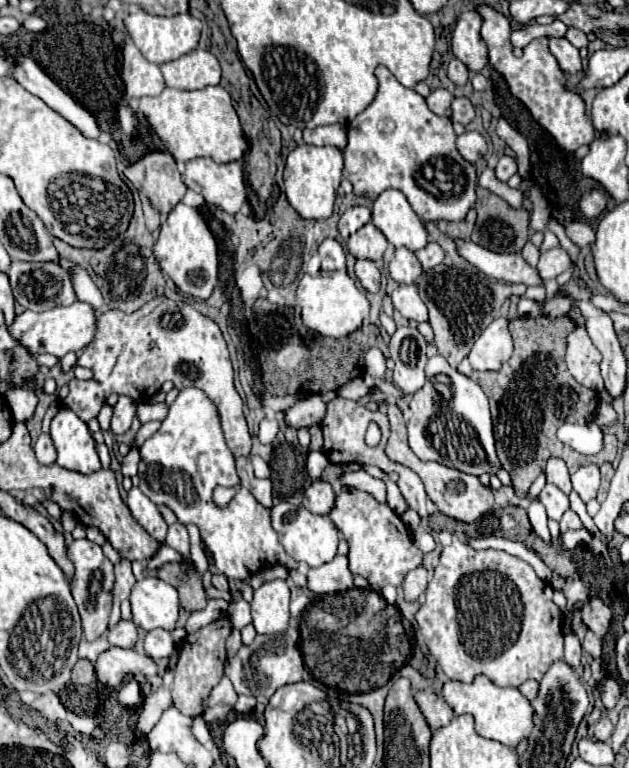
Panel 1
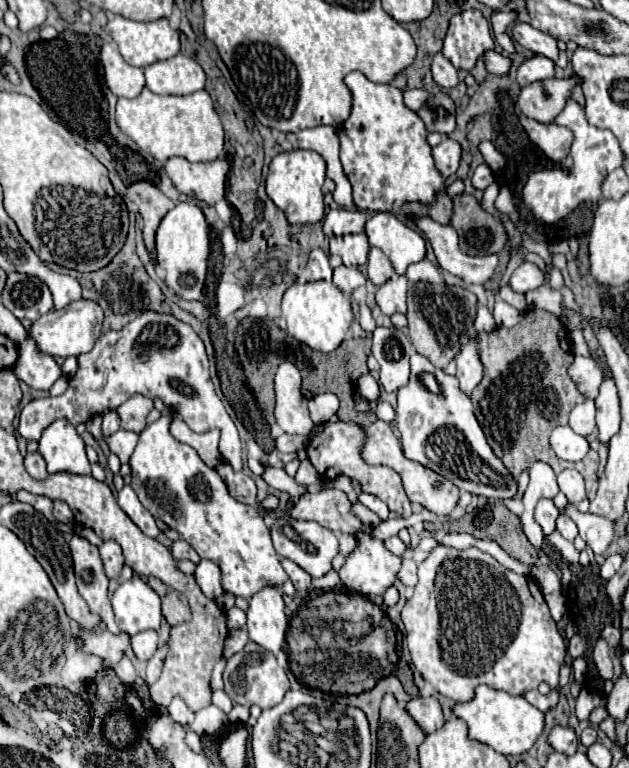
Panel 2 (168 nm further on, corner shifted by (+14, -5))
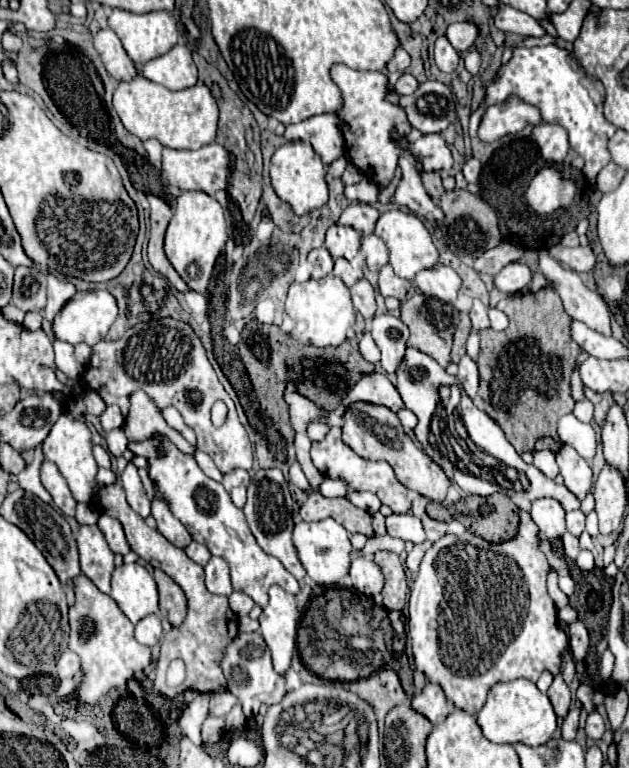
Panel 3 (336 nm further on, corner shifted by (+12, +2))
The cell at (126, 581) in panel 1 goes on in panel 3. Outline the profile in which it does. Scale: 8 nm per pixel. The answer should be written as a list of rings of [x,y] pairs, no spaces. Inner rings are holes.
[[[100,515],[100,519],[98,519],[98,527],[100,527],[100,531],[104,533],[108,547],[110,547],[114,553],[118,553],[118,555],[126,555],[126,553],[130,551],[130,545],[126,543],[122,525],[120,525],[116,519],[112,519],[112,517],[108,517],[108,515]]]

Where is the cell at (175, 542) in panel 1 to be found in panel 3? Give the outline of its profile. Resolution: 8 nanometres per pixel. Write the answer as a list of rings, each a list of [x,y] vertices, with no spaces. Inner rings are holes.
[[[192,541],[184,551],[186,551],[186,555],[188,555],[192,561],[196,561],[196,563],[200,563],[200,565],[206,565],[208,559],[210,559],[210,551],[208,551],[204,545],[196,543],[196,541]]]

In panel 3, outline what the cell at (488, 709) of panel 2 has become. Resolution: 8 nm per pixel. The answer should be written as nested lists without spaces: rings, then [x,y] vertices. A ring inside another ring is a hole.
[[[516,679],[510,683],[496,683],[488,691],[484,707],[476,713],[476,721],[486,739],[494,743],[524,743],[530,747],[546,743],[556,731],[556,713],[546,693],[542,693],[532,681]]]

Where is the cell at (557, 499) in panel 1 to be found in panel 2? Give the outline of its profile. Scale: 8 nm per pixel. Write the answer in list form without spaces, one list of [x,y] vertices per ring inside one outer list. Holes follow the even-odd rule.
[[[540,500],[534,508],[534,518],[542,526],[546,536],[556,530],[556,518],[558,516],[560,516],[560,510],[554,506],[552,500]]]

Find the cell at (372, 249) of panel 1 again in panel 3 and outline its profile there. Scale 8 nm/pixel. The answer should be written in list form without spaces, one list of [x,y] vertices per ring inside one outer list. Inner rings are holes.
[[[332,225],[326,233],[326,249],[334,259],[344,257],[350,261],[360,251],[360,239],[362,235],[356,229],[344,225]]]

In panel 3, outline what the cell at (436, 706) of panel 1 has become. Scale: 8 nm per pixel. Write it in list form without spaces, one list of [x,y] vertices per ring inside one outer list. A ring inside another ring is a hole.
[[[428,683],[422,693],[412,697],[412,707],[422,713],[426,719],[430,719],[434,725],[442,723],[448,717],[448,699],[436,683]]]

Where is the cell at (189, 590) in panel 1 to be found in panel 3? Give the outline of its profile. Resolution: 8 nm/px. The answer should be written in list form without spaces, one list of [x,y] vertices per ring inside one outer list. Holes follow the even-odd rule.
[[[154,571],[154,579],[160,593],[160,615],[170,621],[172,627],[178,627],[188,613],[188,601],[178,583],[174,583],[164,571]]]

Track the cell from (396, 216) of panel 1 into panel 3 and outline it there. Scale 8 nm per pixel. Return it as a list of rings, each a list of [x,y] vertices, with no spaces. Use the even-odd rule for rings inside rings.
[[[388,211],[378,217],[376,221],[376,235],[386,243],[390,249],[390,265],[398,277],[414,279],[414,275],[426,267],[434,267],[438,263],[438,251],[432,243],[432,237],[424,223],[414,213],[402,211]]]

